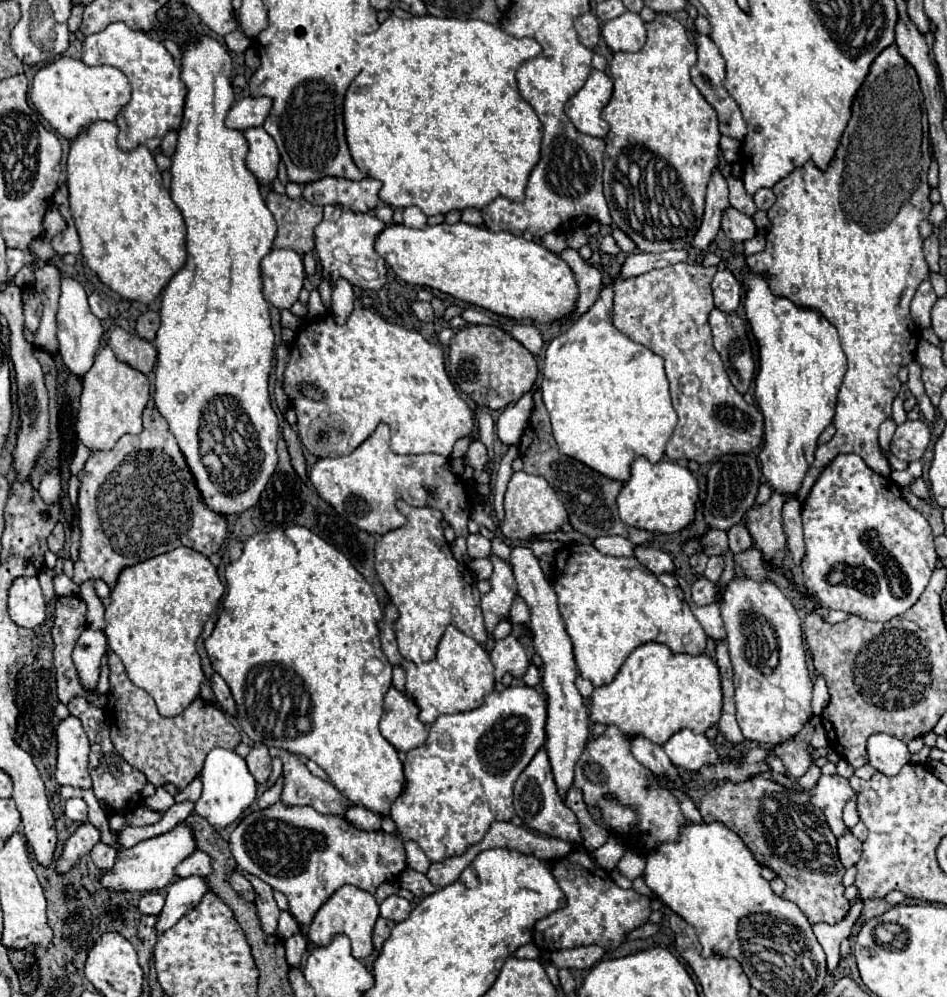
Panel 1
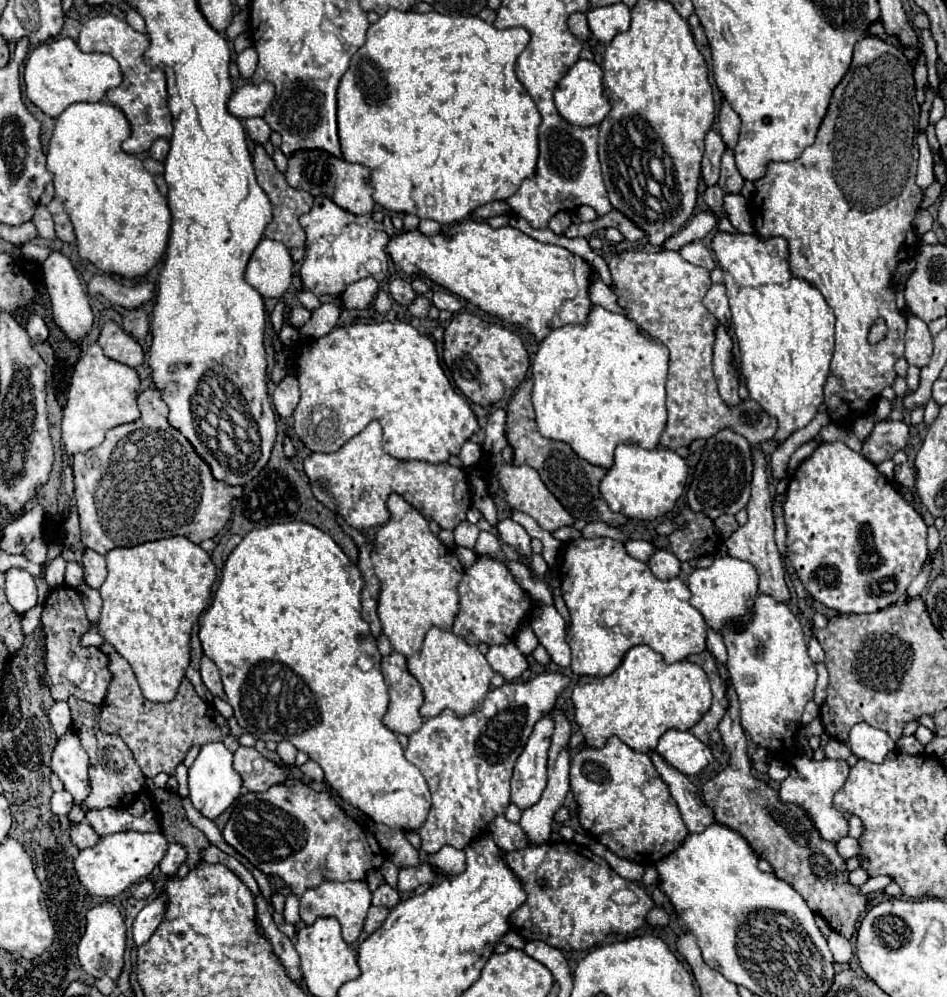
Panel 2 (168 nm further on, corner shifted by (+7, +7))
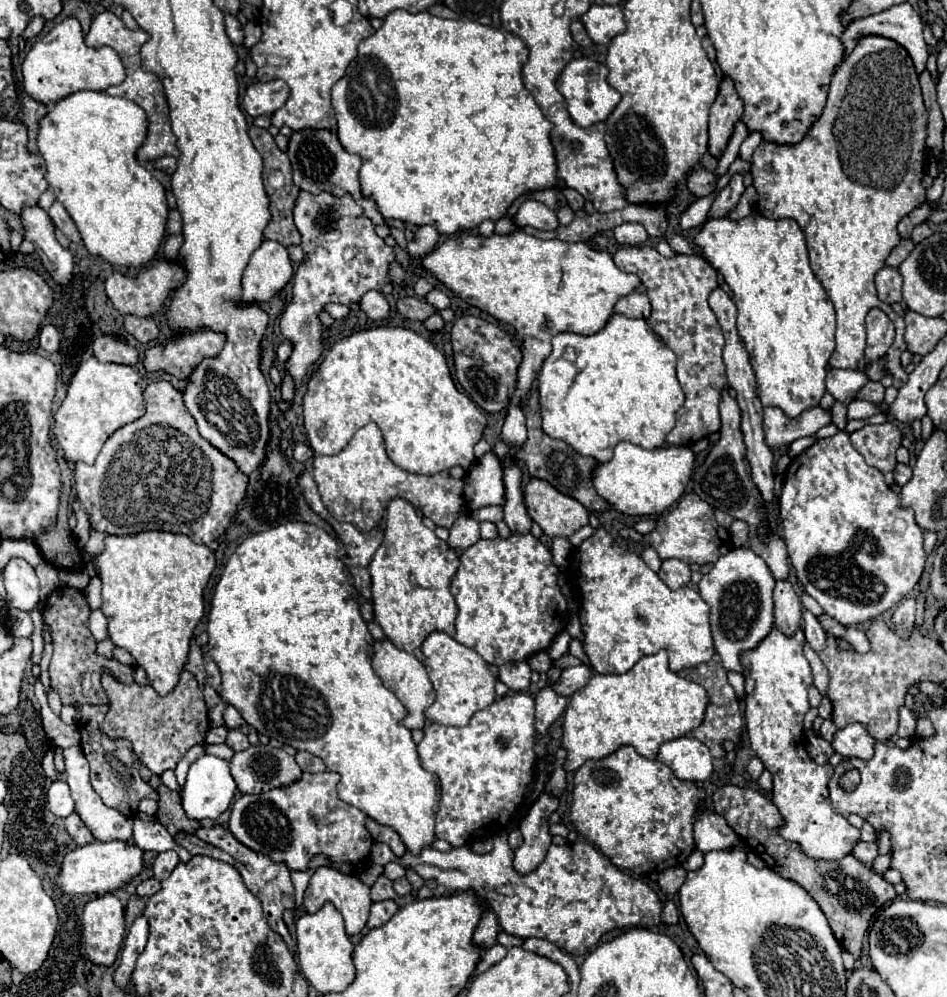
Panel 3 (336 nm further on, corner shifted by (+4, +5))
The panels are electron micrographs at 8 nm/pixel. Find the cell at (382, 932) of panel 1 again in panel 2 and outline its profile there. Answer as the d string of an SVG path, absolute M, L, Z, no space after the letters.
M370 906L368 916L366 916L366 920L364 920L364 930L366 930L366 934L376 932L376 930L384 924L384 920L386 920L388 914L390 914L390 910L388 910L386 906Z

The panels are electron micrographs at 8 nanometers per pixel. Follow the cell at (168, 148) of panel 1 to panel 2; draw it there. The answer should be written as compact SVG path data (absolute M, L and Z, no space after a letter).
M160 138L160 140L156 140L156 142L152 144L152 148L150 148L150 158L158 160L158 162L164 162L164 160L166 160L166 156L168 156L168 150L170 150L168 140Z

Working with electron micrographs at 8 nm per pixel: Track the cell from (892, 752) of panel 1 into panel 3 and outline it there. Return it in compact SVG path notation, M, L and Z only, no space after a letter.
M849 724L835 732L835 740L831 742L835 752L843 754L845 758L861 758L869 760L873 758L873 746L875 738L865 730L861 724Z

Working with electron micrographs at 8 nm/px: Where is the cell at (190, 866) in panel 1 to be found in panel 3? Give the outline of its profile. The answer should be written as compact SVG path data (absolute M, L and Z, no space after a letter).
M167 850L167 852L157 854L157 858L153 860L155 878L157 878L157 880L165 880L165 878L175 870L177 864L179 864L179 856L177 856L175 850Z

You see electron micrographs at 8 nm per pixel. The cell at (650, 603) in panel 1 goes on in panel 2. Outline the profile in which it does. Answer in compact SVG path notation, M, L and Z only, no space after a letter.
M578 538L578 540L568 542L566 552L564 552L564 562L562 562L562 568L560 568L560 588L562 588L562 598L564 598L564 602L566 602L568 610L570 610L570 626L566 628L566 640L568 640L570 648L572 648L572 666L570 668L578 676L608 676L608 674L612 674L620 666L620 662L626 656L626 652L632 646L638 646L638 644L648 644L650 648L654 648L656 652L660 652L668 664L686 660L690 654L700 654L700 652L706 650L706 632L708 632L708 626L706 626L700 610L696 610L690 604L690 596L692 594L690 594L688 586L680 578L672 578L672 580L666 580L666 582L658 580L650 572L648 564L644 564L644 562L628 556L628 552L626 552L626 548L624 548L624 544L620 540L612 540L612 538L590 538L590 540L588 538Z

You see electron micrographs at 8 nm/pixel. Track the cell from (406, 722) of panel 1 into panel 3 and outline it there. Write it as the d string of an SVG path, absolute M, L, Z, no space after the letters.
M389 640L375 642L373 650L375 650L375 654L373 654L373 670L375 670L375 674L381 678L385 688L389 688L401 700L401 704L407 708L407 716L401 720L401 724L405 728L409 728L409 730L423 728L425 726L425 714L423 712L435 700L435 692L433 692L433 686L429 682L429 676L427 676L423 664L413 654L393 646Z

